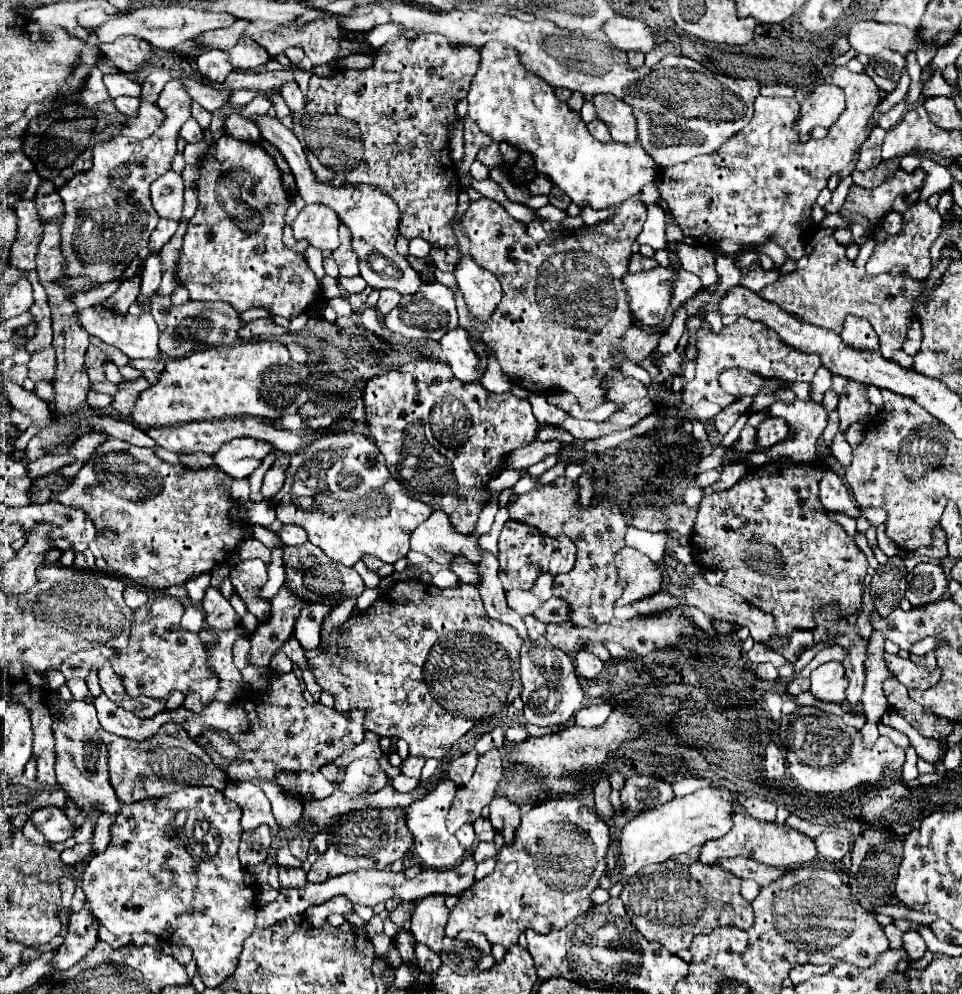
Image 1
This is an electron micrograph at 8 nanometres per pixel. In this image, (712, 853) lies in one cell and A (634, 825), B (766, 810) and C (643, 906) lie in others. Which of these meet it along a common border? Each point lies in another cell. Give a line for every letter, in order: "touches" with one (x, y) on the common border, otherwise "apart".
A: touches (724, 835)
B: touches (759, 819)
C: touches (706, 863)

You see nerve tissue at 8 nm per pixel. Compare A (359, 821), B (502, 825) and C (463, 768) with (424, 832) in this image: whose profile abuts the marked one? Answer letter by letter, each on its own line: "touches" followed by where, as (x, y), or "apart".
A: touches (409, 829)
B: apart
C: touches (451, 781)

